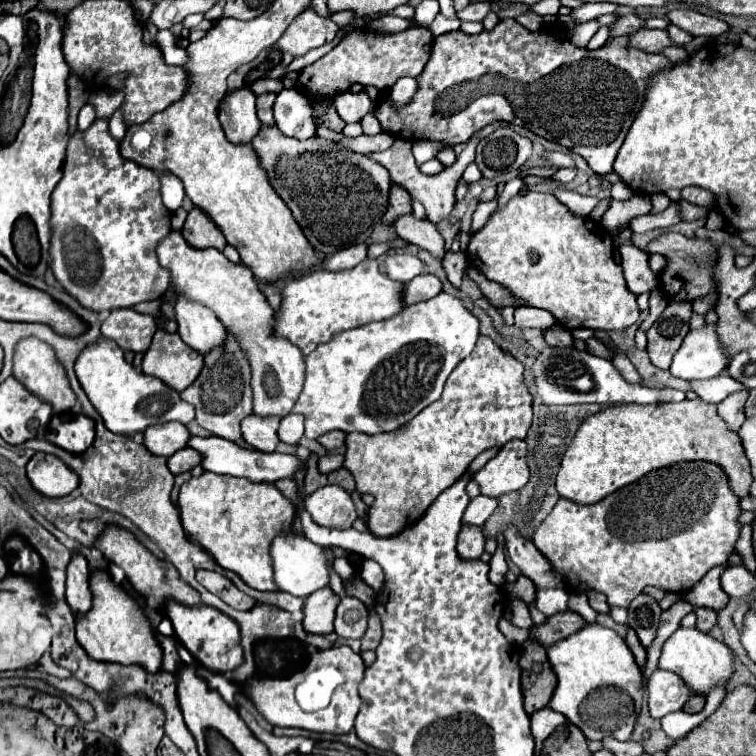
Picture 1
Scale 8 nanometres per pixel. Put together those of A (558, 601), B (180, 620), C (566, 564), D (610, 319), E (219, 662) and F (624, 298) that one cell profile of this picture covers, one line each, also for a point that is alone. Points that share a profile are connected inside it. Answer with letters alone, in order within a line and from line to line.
A
B E
C
D F

